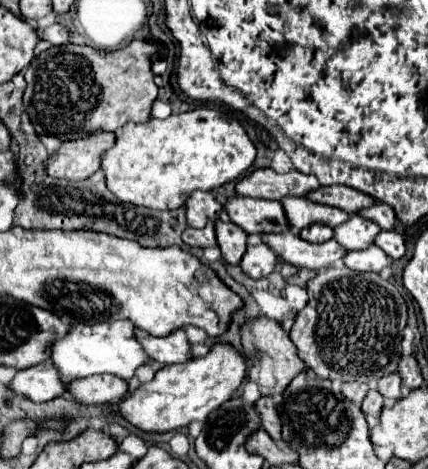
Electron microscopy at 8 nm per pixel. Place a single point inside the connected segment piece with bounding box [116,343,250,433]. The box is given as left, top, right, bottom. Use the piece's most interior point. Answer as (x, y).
(178, 394)

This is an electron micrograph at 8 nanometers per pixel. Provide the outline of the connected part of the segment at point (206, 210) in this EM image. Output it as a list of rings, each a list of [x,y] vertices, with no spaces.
[[[192,193],[186,201],[186,225],[192,229],[202,229],[208,221],[214,221],[222,213],[222,205],[212,193]]]

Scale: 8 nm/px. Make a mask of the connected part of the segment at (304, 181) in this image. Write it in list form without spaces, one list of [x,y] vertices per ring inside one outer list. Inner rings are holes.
[[[256,169],[236,183],[236,193],[254,199],[280,201],[280,193],[298,193],[286,197],[306,197],[306,193],[318,189],[320,183],[314,175],[304,175],[296,169],[288,173],[276,173],[274,169]]]

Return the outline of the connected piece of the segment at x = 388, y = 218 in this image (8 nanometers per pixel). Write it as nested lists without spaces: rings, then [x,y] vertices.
[[[374,203],[372,207],[358,211],[358,215],[368,219],[368,221],[374,221],[382,229],[392,229],[396,225],[396,217],[394,217],[392,209],[388,205],[382,205],[382,203]]]

